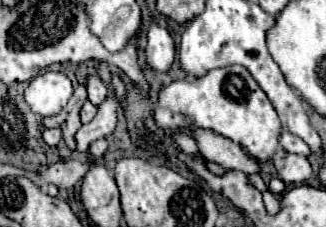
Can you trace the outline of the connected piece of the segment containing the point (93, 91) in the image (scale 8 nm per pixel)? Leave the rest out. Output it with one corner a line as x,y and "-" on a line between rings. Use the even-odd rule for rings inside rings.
87,76
85,88
87,88
89,102
95,106
99,106
99,102
103,102
103,98
107,98
107,86
103,84
103,80
99,76

